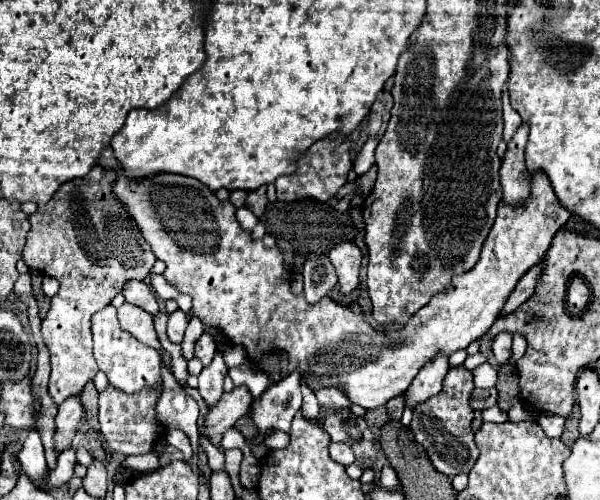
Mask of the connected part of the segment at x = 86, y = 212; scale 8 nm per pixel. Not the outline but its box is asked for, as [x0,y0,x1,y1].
[22,165,156,405]

